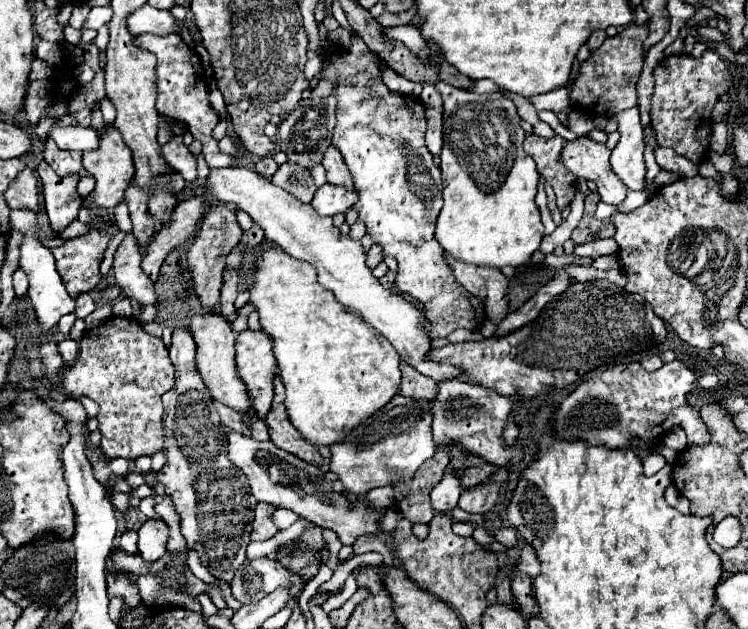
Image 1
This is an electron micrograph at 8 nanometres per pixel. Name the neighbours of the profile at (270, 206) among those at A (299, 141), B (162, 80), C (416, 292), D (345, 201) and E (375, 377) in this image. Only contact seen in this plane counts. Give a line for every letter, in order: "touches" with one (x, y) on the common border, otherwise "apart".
A: apart
B: touches (223, 166)
C: touches (404, 296)
D: touches (317, 212)
E: touches (335, 297)

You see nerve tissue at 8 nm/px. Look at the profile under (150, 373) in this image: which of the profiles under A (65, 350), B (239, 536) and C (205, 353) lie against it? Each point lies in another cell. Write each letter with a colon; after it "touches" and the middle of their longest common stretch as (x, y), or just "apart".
A: touches (76, 356)
B: touches (161, 399)
C: apart

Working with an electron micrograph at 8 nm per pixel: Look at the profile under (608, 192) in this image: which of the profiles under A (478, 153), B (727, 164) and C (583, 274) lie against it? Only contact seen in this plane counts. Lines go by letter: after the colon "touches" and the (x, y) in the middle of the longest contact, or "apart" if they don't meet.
A: apart
B: apart
C: apart

